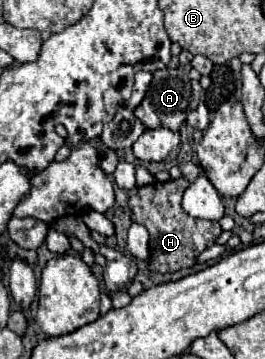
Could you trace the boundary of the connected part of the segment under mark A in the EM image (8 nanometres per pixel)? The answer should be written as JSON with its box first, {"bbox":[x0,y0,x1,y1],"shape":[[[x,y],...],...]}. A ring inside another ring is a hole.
{"bbox":[134,68,196,132],"shape":[[[164,68],[164,70],[154,72],[152,84],[150,84],[144,100],[136,106],[134,114],[146,128],[164,126],[164,128],[178,132],[186,120],[188,110],[192,110],[192,108],[196,108],[196,94],[192,92],[192,80],[188,78],[188,74],[180,68]]]}

